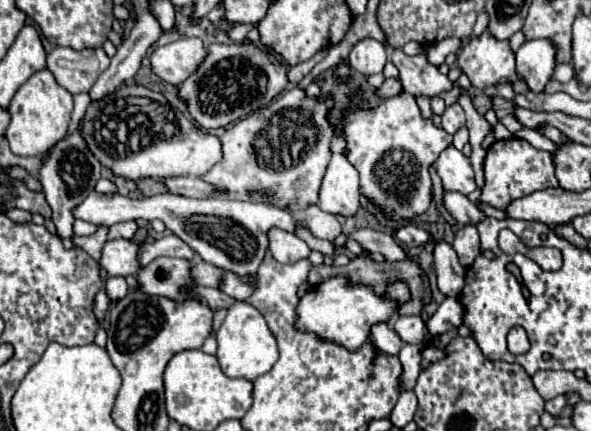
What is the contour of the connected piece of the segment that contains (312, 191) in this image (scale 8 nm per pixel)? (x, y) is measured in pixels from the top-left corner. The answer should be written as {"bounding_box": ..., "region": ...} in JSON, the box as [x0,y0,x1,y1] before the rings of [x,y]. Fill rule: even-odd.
{"bounding_box":[202,86,336,212],"region":[[[294,86],[292,90],[284,92],[284,94],[278,96],[276,100],[272,100],[268,106],[264,106],[264,108],[260,108],[258,112],[254,112],[254,114],[250,114],[250,116],[238,120],[238,122],[222,136],[222,152],[224,152],[224,156],[222,156],[222,160],[220,160],[208,174],[202,176],[202,180],[214,184],[214,186],[220,188],[220,190],[228,190],[228,192],[222,194],[222,196],[228,196],[228,198],[234,198],[234,200],[266,200],[266,202],[274,202],[276,206],[282,206],[282,208],[288,206],[288,208],[292,208],[292,212],[306,210],[308,206],[318,204],[318,188],[320,188],[322,176],[324,176],[324,172],[326,172],[326,166],[328,166],[328,162],[330,162],[330,156],[332,156],[332,152],[330,152],[330,142],[332,142],[332,136],[334,136],[334,130],[336,130],[336,128],[328,122],[328,118],[326,118],[328,112],[332,110],[332,106],[334,106],[334,100],[332,100],[332,98],[326,98],[326,100],[322,100],[320,96],[312,96],[312,98],[310,98],[310,96],[306,96],[306,92],[304,92],[300,86]],[[258,190],[272,190],[276,196],[274,196],[272,200],[268,200],[268,198],[260,196]]]}

